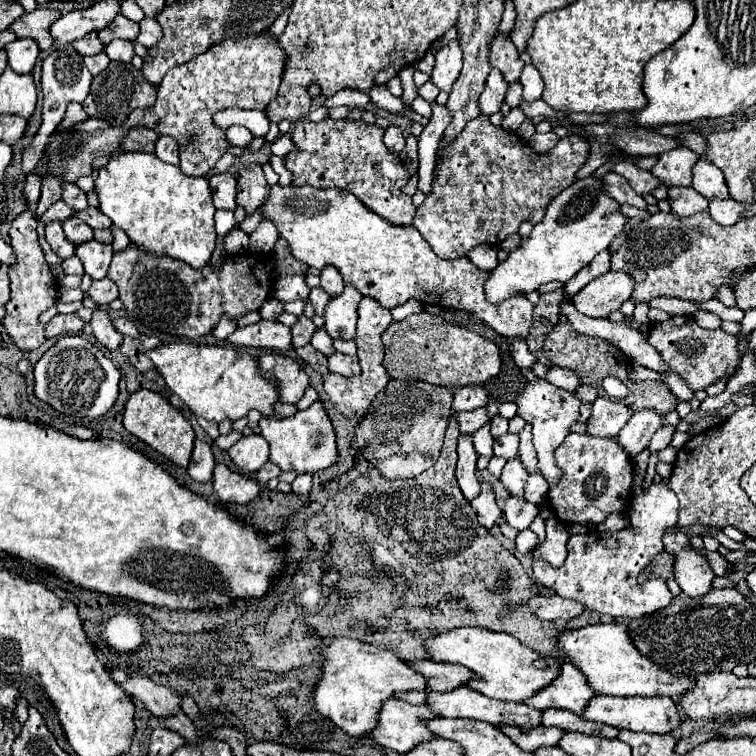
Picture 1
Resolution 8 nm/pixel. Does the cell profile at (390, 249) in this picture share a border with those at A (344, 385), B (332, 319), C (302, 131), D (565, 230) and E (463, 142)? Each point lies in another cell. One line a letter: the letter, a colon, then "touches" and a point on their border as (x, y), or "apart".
A: touches (378, 302)
B: touches (356, 288)
C: touches (357, 198)
D: touches (503, 299)
E: touches (432, 247)

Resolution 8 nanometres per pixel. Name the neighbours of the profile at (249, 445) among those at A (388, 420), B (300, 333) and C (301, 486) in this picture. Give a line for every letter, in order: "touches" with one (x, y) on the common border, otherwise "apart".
A: apart
B: apart
C: apart

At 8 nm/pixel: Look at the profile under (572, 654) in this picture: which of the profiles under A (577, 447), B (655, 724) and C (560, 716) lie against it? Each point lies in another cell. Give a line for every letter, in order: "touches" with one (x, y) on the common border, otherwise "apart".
A: apart
B: touches (636, 695)
C: apart

